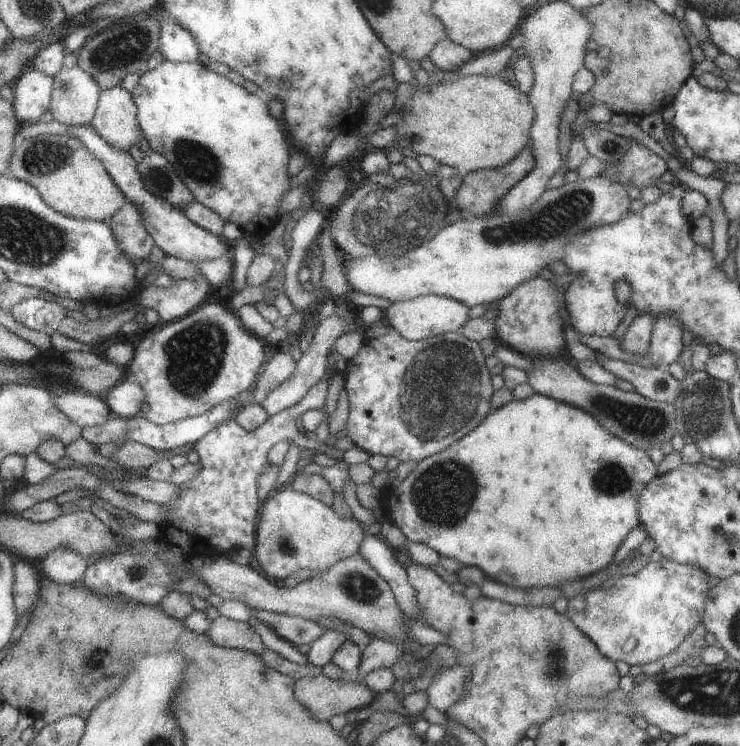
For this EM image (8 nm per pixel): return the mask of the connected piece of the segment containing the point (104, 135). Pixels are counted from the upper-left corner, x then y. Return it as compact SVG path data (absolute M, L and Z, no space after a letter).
M119 86L100 92L95 112L88 124L103 141L122 151L137 146L142 136L130 92Z

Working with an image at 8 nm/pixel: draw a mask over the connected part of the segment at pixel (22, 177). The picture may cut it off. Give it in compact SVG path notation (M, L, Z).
M43 133L32 138L17 140L4 175L10 179L27 182L40 194L49 208L71 218L107 222L126 201L107 174L105 167L76 138L64 134Z

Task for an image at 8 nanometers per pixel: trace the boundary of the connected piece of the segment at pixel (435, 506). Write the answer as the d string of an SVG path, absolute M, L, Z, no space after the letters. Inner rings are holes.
M533 393L531 396L507 404L487 413L487 416L455 444L450 444L438 453L433 453L417 461L413 470L395 488L397 504L391 512L391 524L395 525L407 540L427 545L440 557L453 558L468 567L477 567L482 570L485 578L511 585L518 589L532 587L557 587L567 580L579 580L589 576L601 568L610 568L615 550L627 536L631 528L639 525L637 512L637 497L644 486L656 475L653 464L645 451L639 450L623 439L607 432L602 425L588 412L580 408L553 400L552 398Z

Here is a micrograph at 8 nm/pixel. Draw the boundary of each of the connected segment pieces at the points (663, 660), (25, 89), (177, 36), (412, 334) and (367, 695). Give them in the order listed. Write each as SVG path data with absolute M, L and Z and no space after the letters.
M697 623L697 626L693 627L693 630L689 632L688 636L685 637L675 649L657 660L642 664L640 666L640 671L646 677L658 675L668 671L674 666L680 665L687 656L698 656L701 649L705 648L703 641L703 636L705 636L705 634L705 627L702 623Z
M23 71L11 84L11 108L14 117L22 125L37 121L48 110L52 78L36 71Z
M171 19L165 20L160 26L158 38L159 54L163 61L192 61L199 56L195 39L182 26Z
M429 294L392 302L382 311L382 315L385 316L390 328L395 329L399 336L410 341L416 341L433 335L456 331L468 319L467 309L468 306L456 300Z
M317 674L297 678L292 684L293 698L306 707L315 721L327 721L334 714L351 714L363 709L372 700L372 690L352 679L334 680Z

